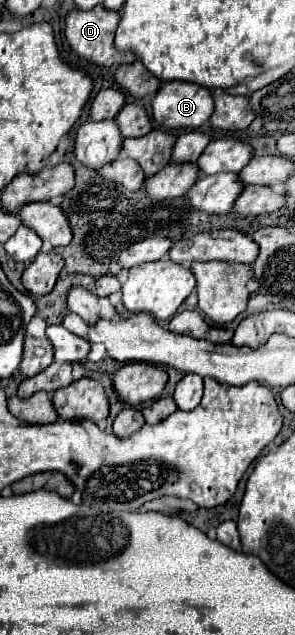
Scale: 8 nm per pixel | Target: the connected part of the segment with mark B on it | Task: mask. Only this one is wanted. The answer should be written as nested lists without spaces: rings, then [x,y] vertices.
[[[186,81],[162,83],[152,101],[152,119],[160,129],[200,129],[212,115],[212,93]]]

